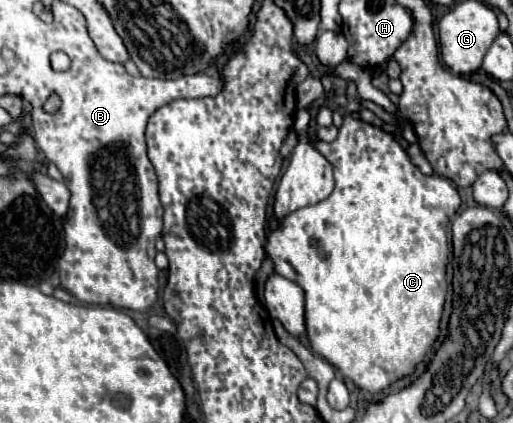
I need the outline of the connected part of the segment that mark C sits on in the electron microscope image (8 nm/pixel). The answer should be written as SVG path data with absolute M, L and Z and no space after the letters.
M344 119L338 137L332 143L318 143L316 149L332 163L334 167L334 179L336 187L328 199L324 199L318 205L298 209L290 213L284 221L276 223L270 221L270 233L268 233L268 245L266 251L270 259L274 261L274 269L278 275L298 283L306 293L306 331L312 349L322 355L326 361L330 361L334 367L342 371L344 377L350 377L360 389L366 389L370 393L378 393L384 387L388 387L392 381L410 375L414 367L424 359L428 349L438 337L438 325L444 309L446 299L446 261L448 261L448 227L449 219L460 208L461 199L456 187L444 179L442 175L424 175L408 157L408 153L400 147L400 143L380 127L374 127L370 123L364 123L360 119Z

